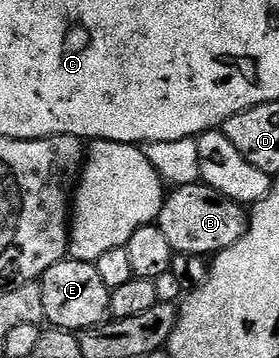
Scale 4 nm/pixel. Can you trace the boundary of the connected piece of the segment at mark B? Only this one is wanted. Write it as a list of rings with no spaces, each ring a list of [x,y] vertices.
[[[196,184],[174,187],[164,197],[157,225],[169,239],[169,248],[173,248],[175,253],[214,256],[225,248],[233,248],[233,244],[245,236],[248,221],[249,214],[244,203],[234,202],[213,188]]]

